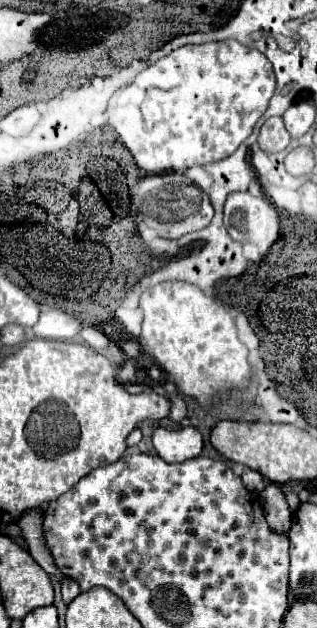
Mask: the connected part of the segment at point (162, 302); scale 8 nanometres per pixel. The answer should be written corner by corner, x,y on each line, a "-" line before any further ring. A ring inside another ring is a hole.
162,282
150,290
146,290
140,298
140,308
144,310
144,324
140,334
140,344
148,350
156,362
172,376
182,394
194,396
204,408
216,406
214,394
224,388
244,388
250,380
250,364
248,364
248,348
240,342
234,318
218,306
212,298
204,296
202,290
188,282

